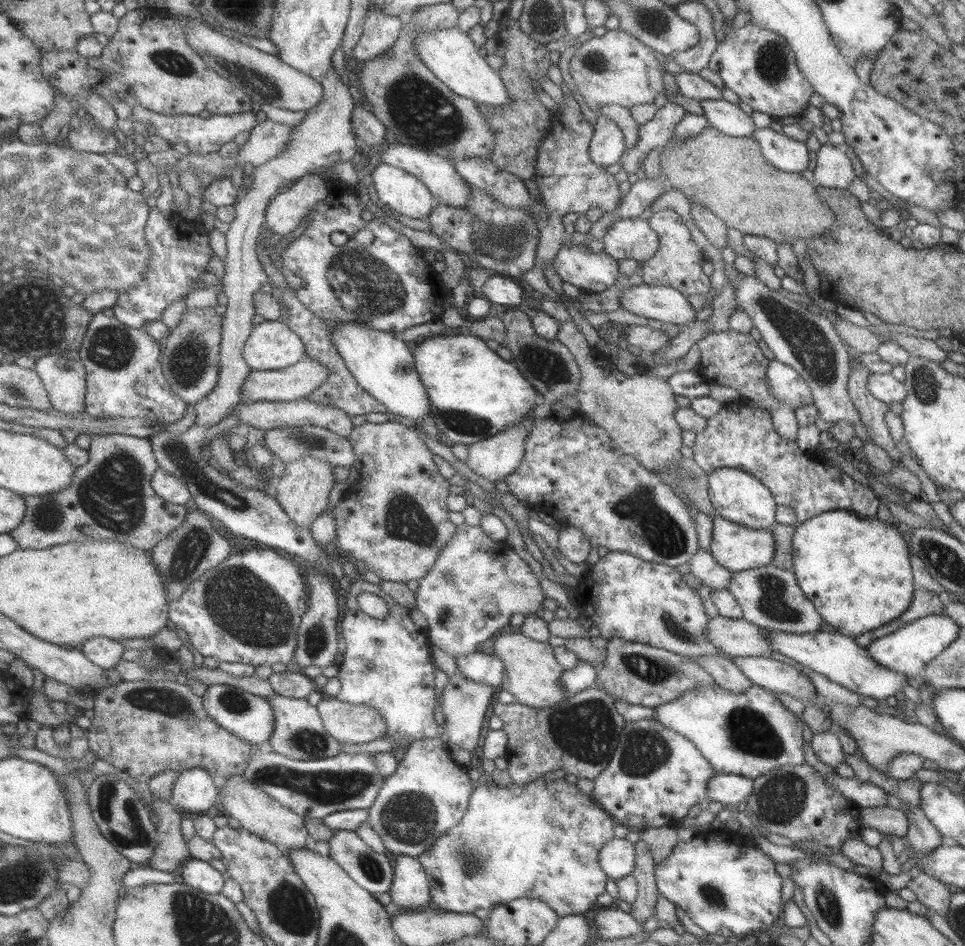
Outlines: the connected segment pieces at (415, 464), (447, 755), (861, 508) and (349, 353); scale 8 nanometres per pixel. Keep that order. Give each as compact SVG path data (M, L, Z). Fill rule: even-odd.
M393 420L384 423L365 422L357 425L350 437L358 456L361 482L356 498L341 500L334 508L338 531L336 539L345 558L366 563L366 568L381 580L411 582L423 580L439 560L444 548L457 536L458 526L450 519L448 496L449 479L445 478L434 461L433 452L414 426Z
M443 737L427 738L408 743L403 758L398 763L398 769L385 780L385 786L370 808L367 820L372 831L376 831L385 844L388 852L421 856L440 838L443 838L452 828L464 819L472 802L476 783L469 778L469 767L460 765L451 756L450 744Z
M733 401L731 403L723 403L722 407L716 412L715 415L710 416L706 419L705 426L700 430L694 433L695 435L695 442L693 442L693 446L690 446L692 450L693 457L692 459L706 472L713 472L717 468L737 468L747 474L753 476L769 489L769 492L772 494L774 501L777 505L781 506L788 506L793 510L797 520L799 522L803 522L809 518L813 518L813 516L817 516L821 512L833 511L833 510L847 510L851 511L852 513L857 514L861 517L875 517L875 511L877 510L877 506L879 506L878 497L873 495L873 490L868 489L865 486L862 486L860 483L856 482L855 480L851 479L846 473L843 473L838 466L829 467L825 465L823 461L818 461L815 459L815 454L817 453L815 450L804 450L801 452L797 449L796 442L791 443L791 441L785 441L785 439L781 439L779 435L774 431L772 420L770 417L769 412L763 411L762 409L754 409L753 407L747 406L747 404L743 401Z
M355 321L333 324L332 341L360 385L388 406L389 415L411 418L417 426L421 419L432 422L431 399L416 369L414 351L407 341L393 331L371 328Z

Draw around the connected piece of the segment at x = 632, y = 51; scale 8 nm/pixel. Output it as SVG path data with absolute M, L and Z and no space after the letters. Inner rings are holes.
M618 28L580 42L570 61L569 70L579 94L596 115L598 108L606 104L625 108L651 104L657 94L666 93L661 81L663 71L651 49Z

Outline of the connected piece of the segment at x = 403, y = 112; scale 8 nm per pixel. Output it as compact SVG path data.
M451 2L419 7L417 12L406 18L406 25L396 46L380 58L364 61L358 73L364 86L362 97L377 118L397 134L399 142L424 148L452 163L457 157L463 160L469 157L489 160L493 156L496 134L480 111L478 103L449 88L419 58L414 44L419 31L457 27L461 13Z

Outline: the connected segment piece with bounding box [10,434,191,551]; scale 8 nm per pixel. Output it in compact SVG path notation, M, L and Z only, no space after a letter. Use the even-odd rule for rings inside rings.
M123 434L93 435L91 438L92 442L89 449L89 462L76 468L73 480L68 487L61 489L59 492L54 492L53 494L24 496L25 502L27 503L25 518L19 527L10 532L10 534L13 535L13 538L15 538L15 540L17 540L20 544L21 549L43 550L71 542L89 544L96 540L120 540L121 542L126 542L135 548L152 551L157 544L161 542L161 540L165 540L166 536L169 536L173 531L176 531L188 519L188 514L191 511L191 505L173 504L172 502L165 500L162 496L157 494L156 489L152 485L153 477L160 469L160 464L157 462L156 453L153 450L153 442L151 442L150 438L138 438L137 436L128 436Z

